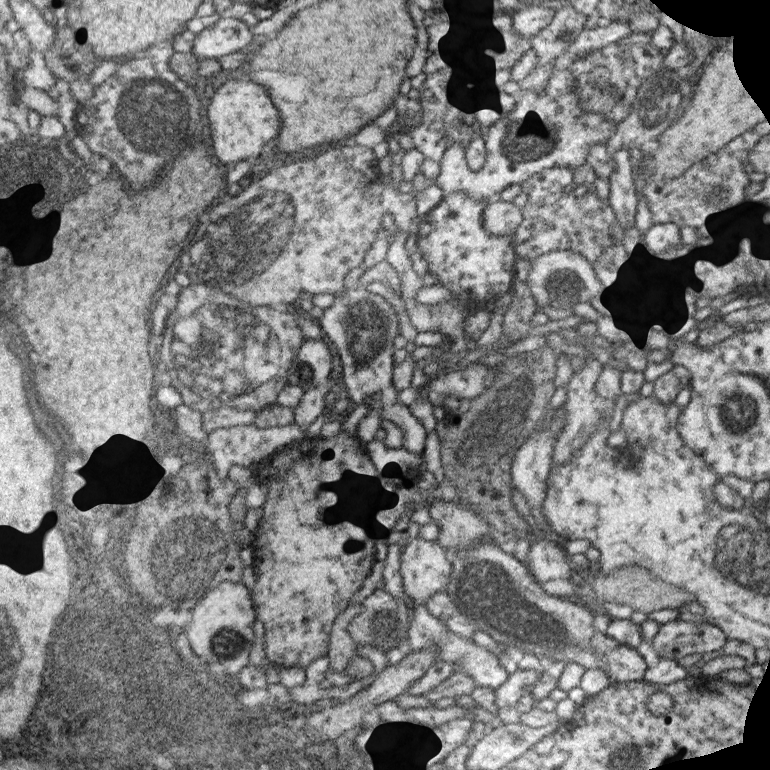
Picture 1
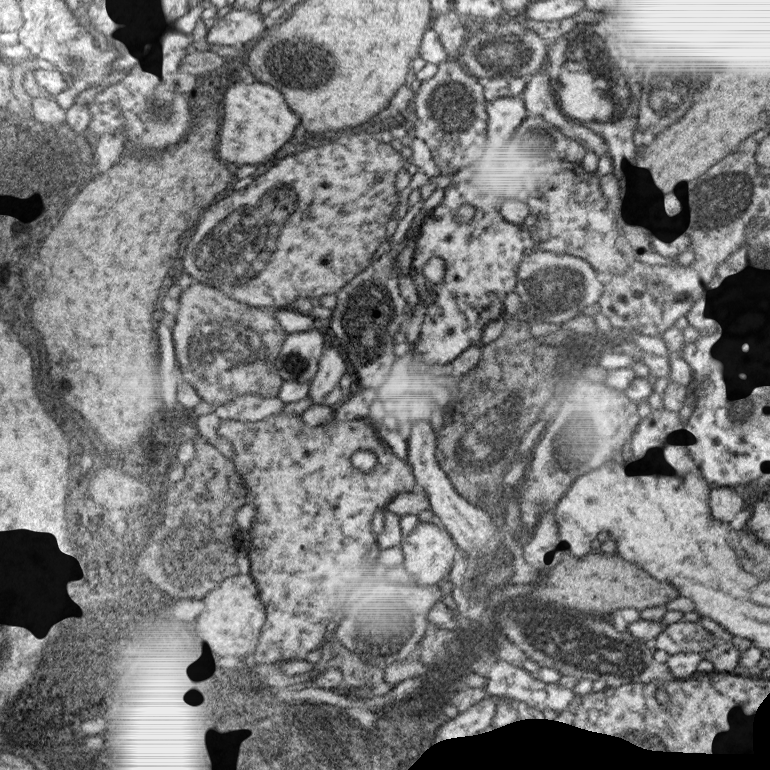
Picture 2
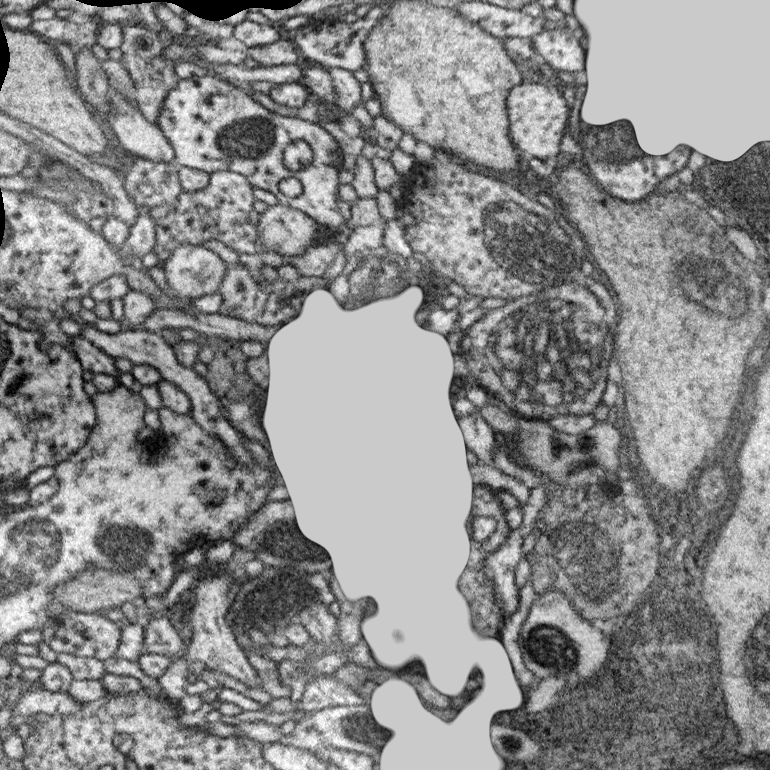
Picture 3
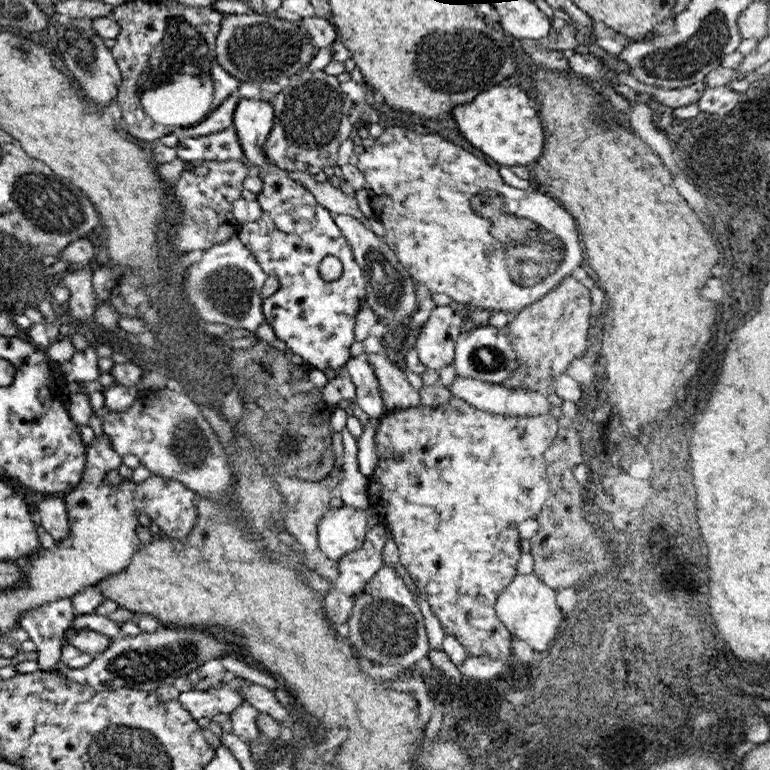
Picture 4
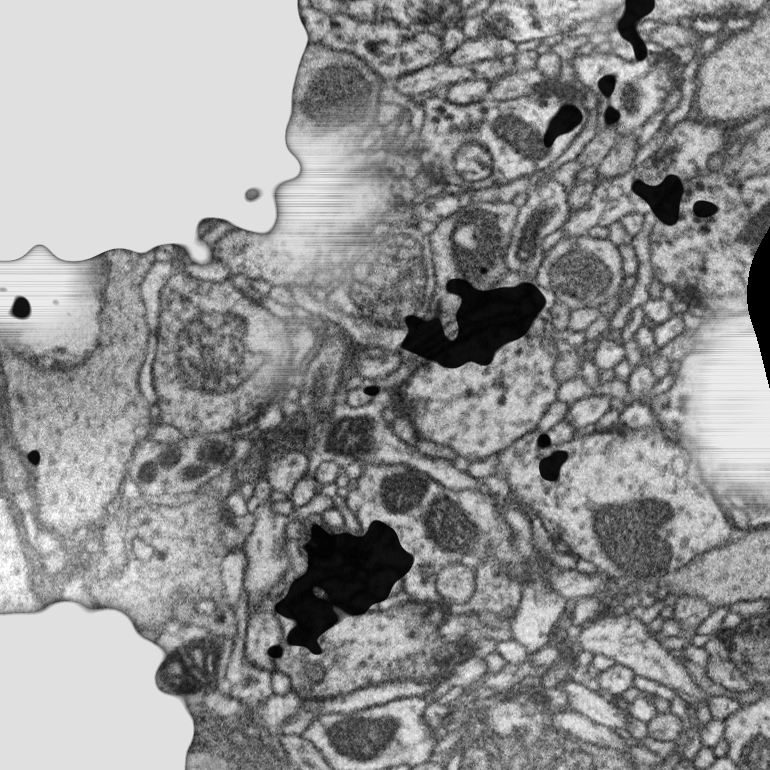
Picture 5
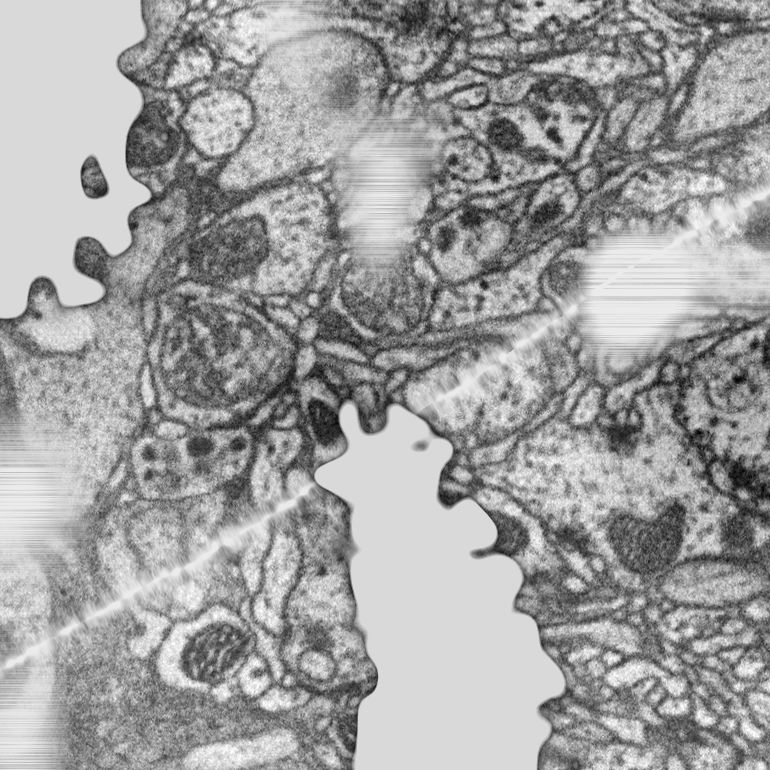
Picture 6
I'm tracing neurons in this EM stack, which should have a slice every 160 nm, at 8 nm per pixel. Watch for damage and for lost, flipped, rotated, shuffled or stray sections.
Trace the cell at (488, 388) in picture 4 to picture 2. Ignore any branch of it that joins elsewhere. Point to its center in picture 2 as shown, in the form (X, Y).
(252, 407)

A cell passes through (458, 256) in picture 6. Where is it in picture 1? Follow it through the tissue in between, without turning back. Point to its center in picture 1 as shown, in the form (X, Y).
(501, 218)

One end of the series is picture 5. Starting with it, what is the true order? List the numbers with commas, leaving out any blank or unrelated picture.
5, 6, 3, 1, 2, 4

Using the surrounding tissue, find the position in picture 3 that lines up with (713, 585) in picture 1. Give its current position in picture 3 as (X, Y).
(56, 585)

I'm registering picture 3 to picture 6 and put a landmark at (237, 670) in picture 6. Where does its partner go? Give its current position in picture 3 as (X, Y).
(538, 673)

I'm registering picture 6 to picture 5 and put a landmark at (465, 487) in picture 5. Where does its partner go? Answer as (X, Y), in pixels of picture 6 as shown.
(471, 484)

